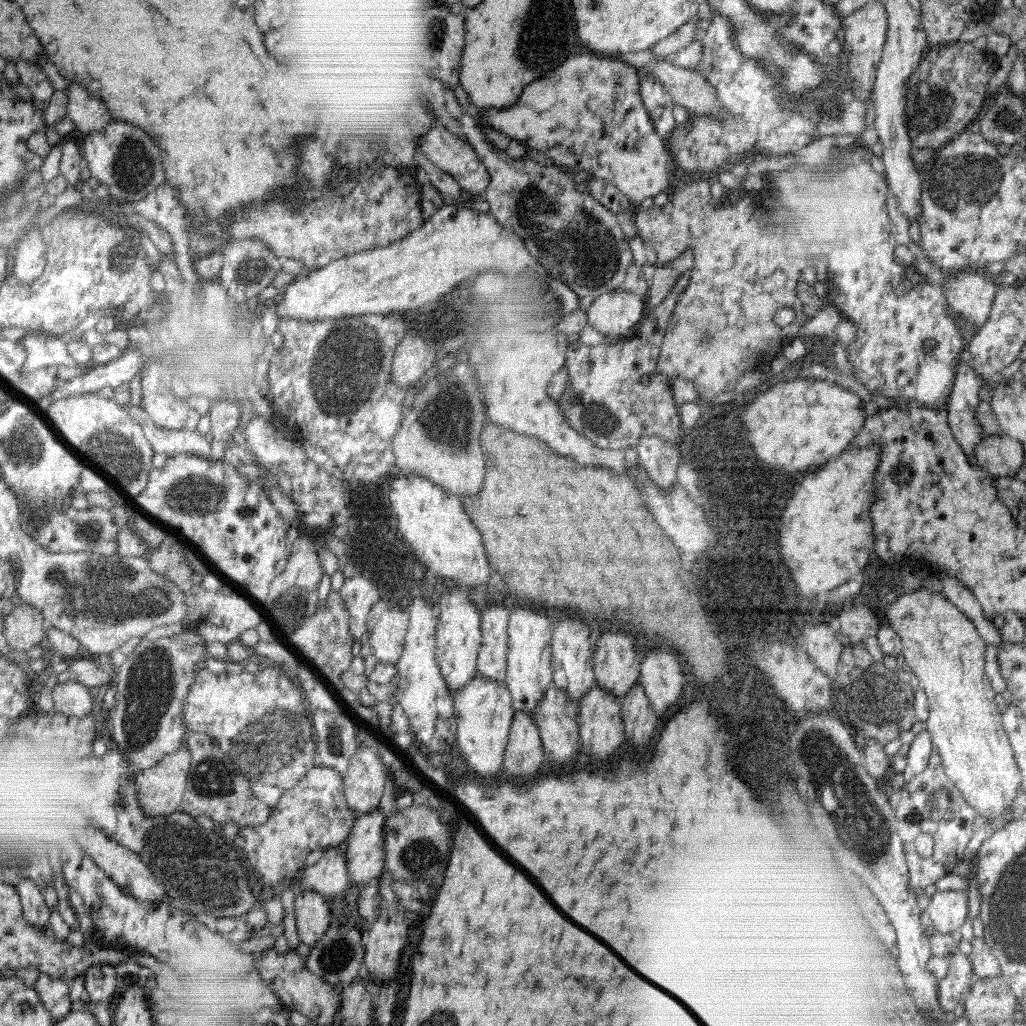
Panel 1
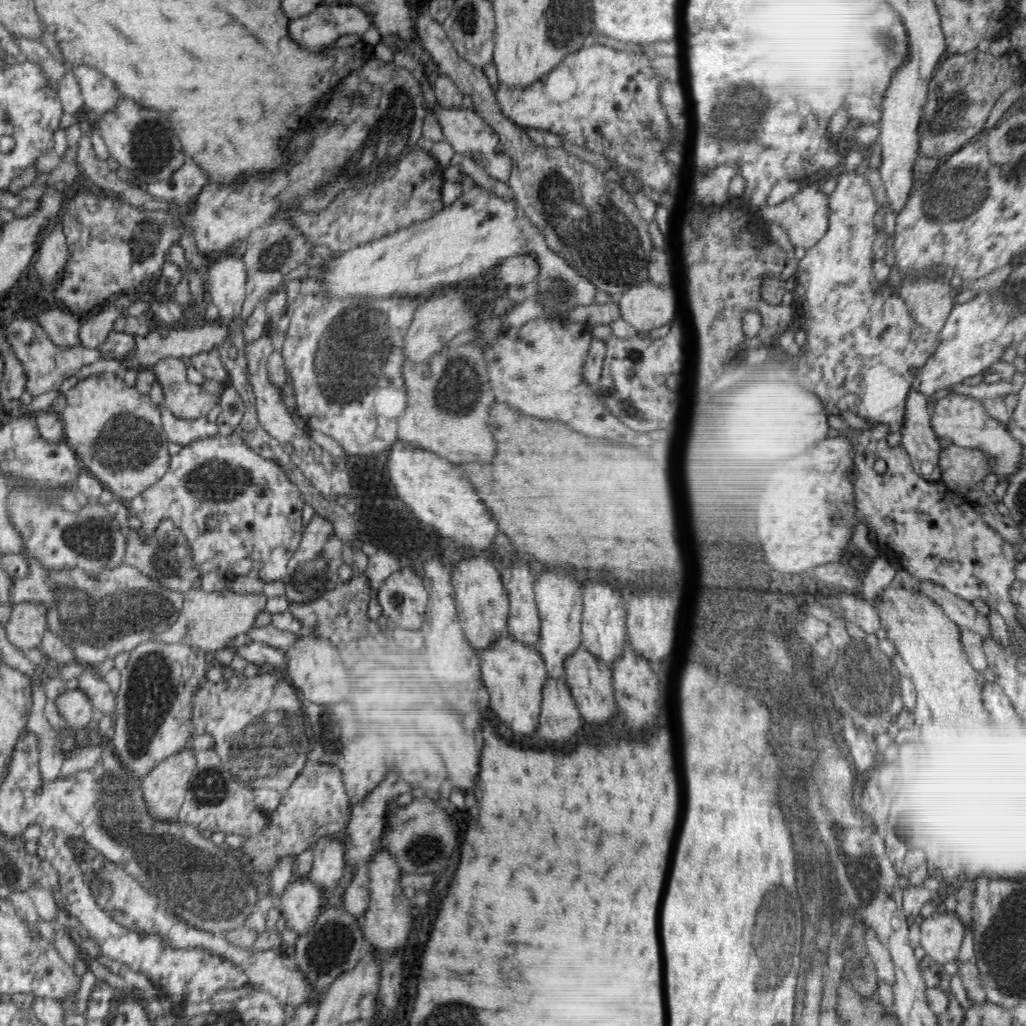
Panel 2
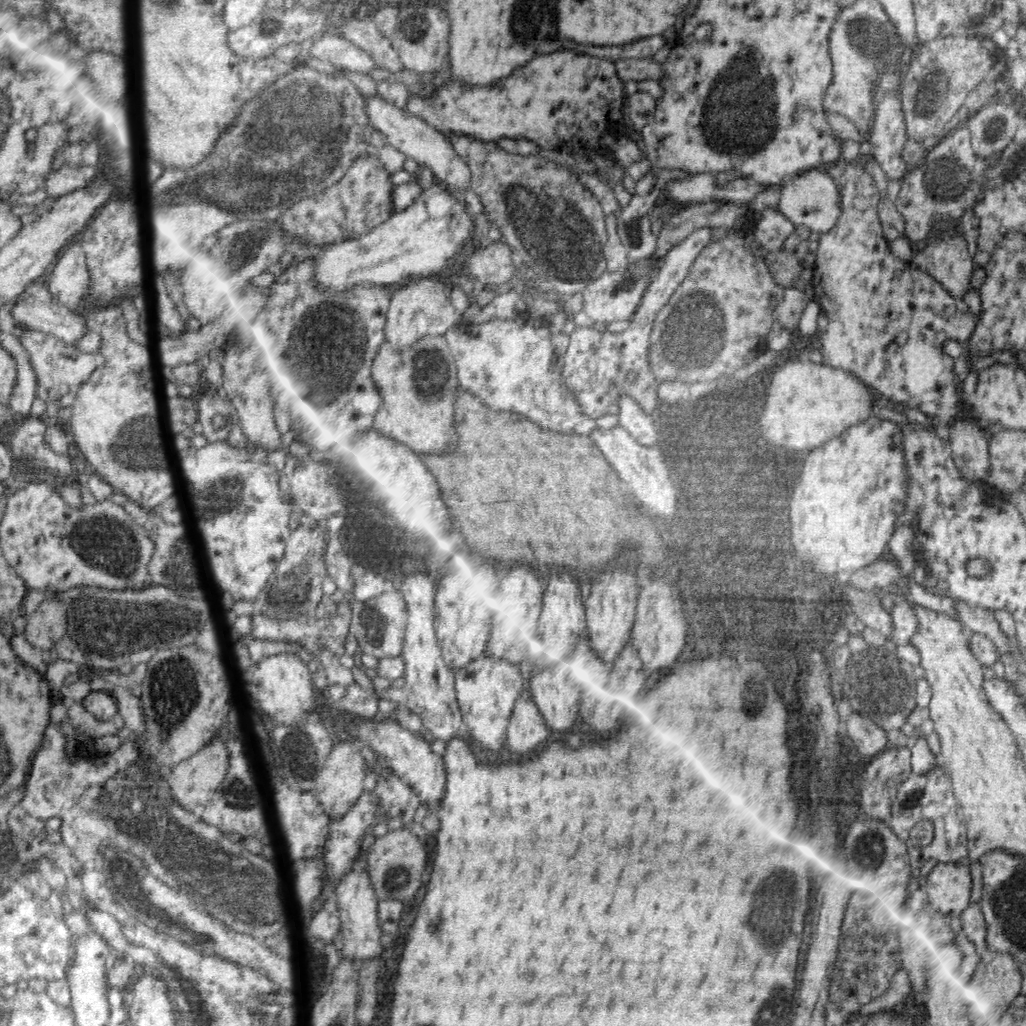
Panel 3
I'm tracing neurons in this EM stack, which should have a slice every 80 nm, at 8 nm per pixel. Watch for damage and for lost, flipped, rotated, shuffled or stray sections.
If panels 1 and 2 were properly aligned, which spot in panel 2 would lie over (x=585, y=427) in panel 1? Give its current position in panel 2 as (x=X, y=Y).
(x=619, y=418)

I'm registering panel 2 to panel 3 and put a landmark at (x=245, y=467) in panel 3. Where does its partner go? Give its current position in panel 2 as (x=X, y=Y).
(x=261, y=452)

